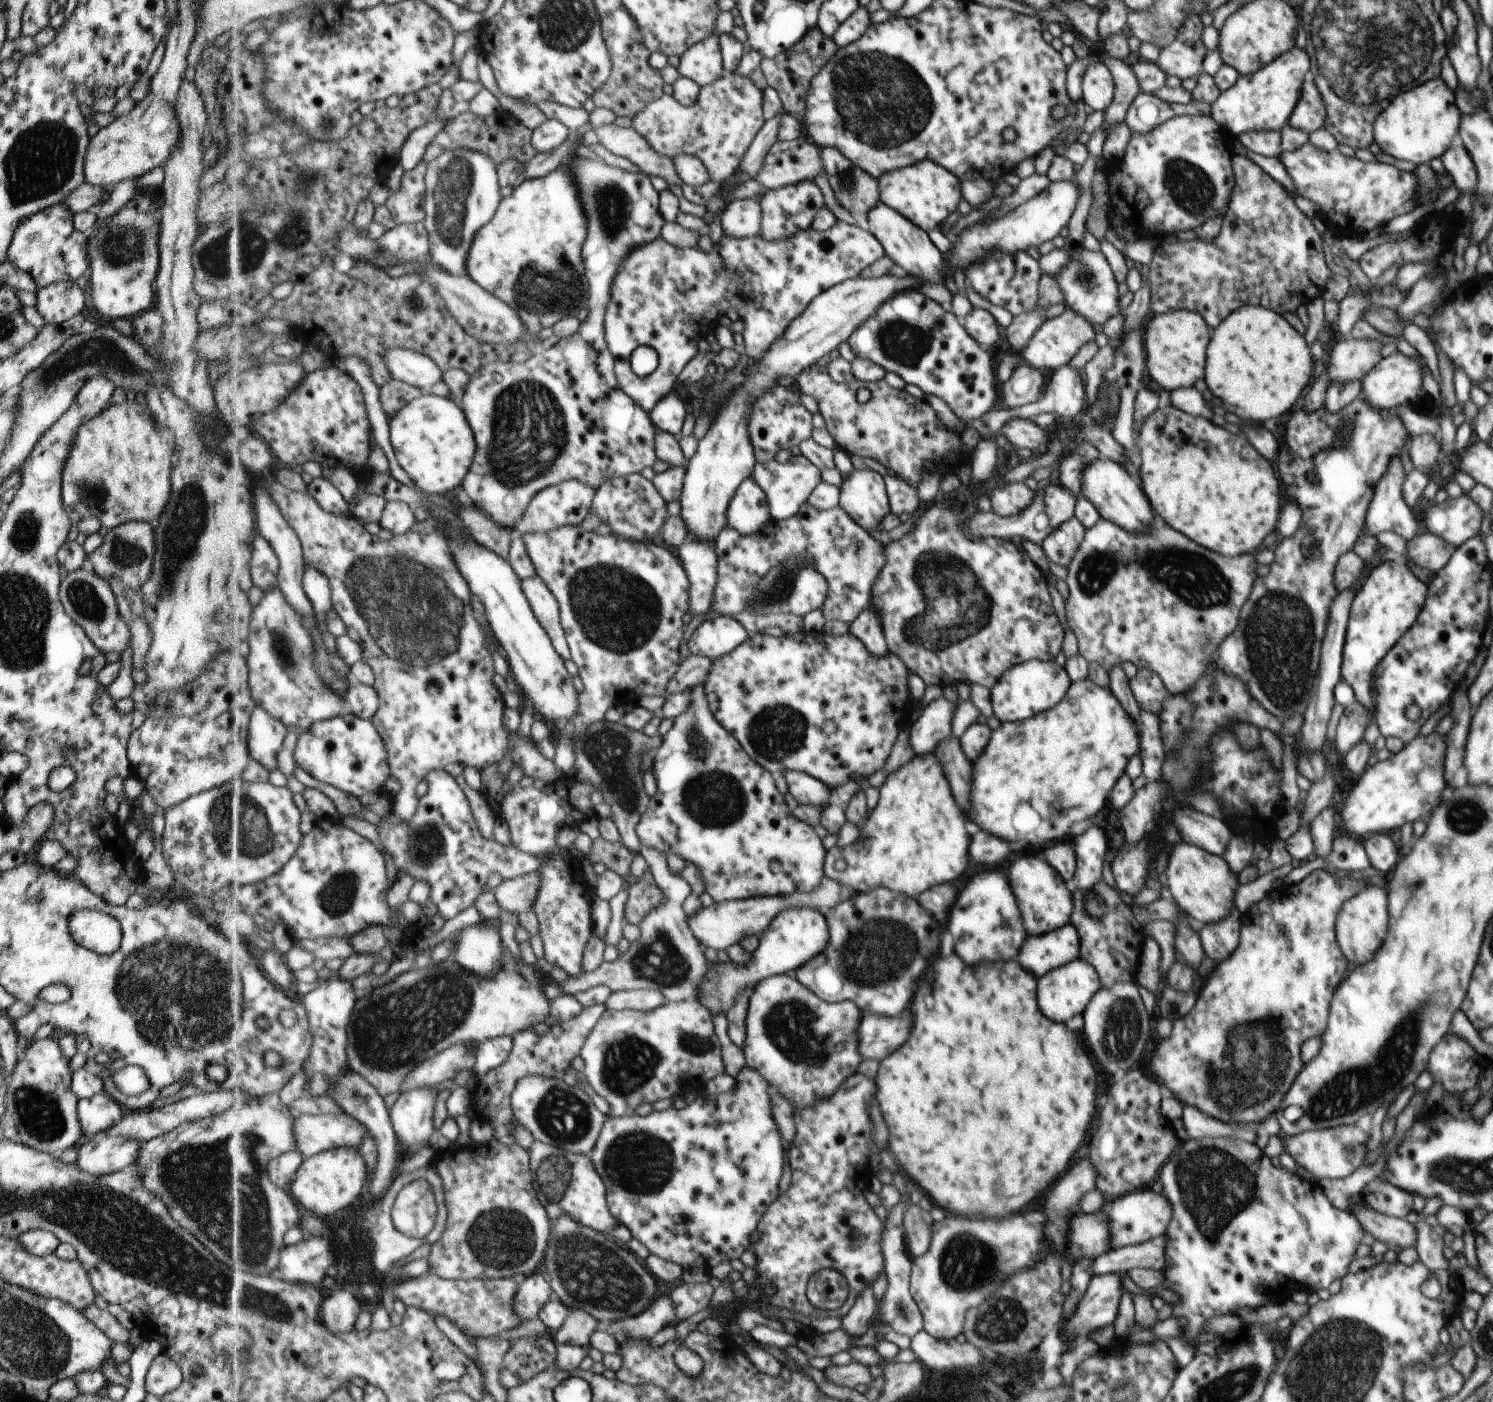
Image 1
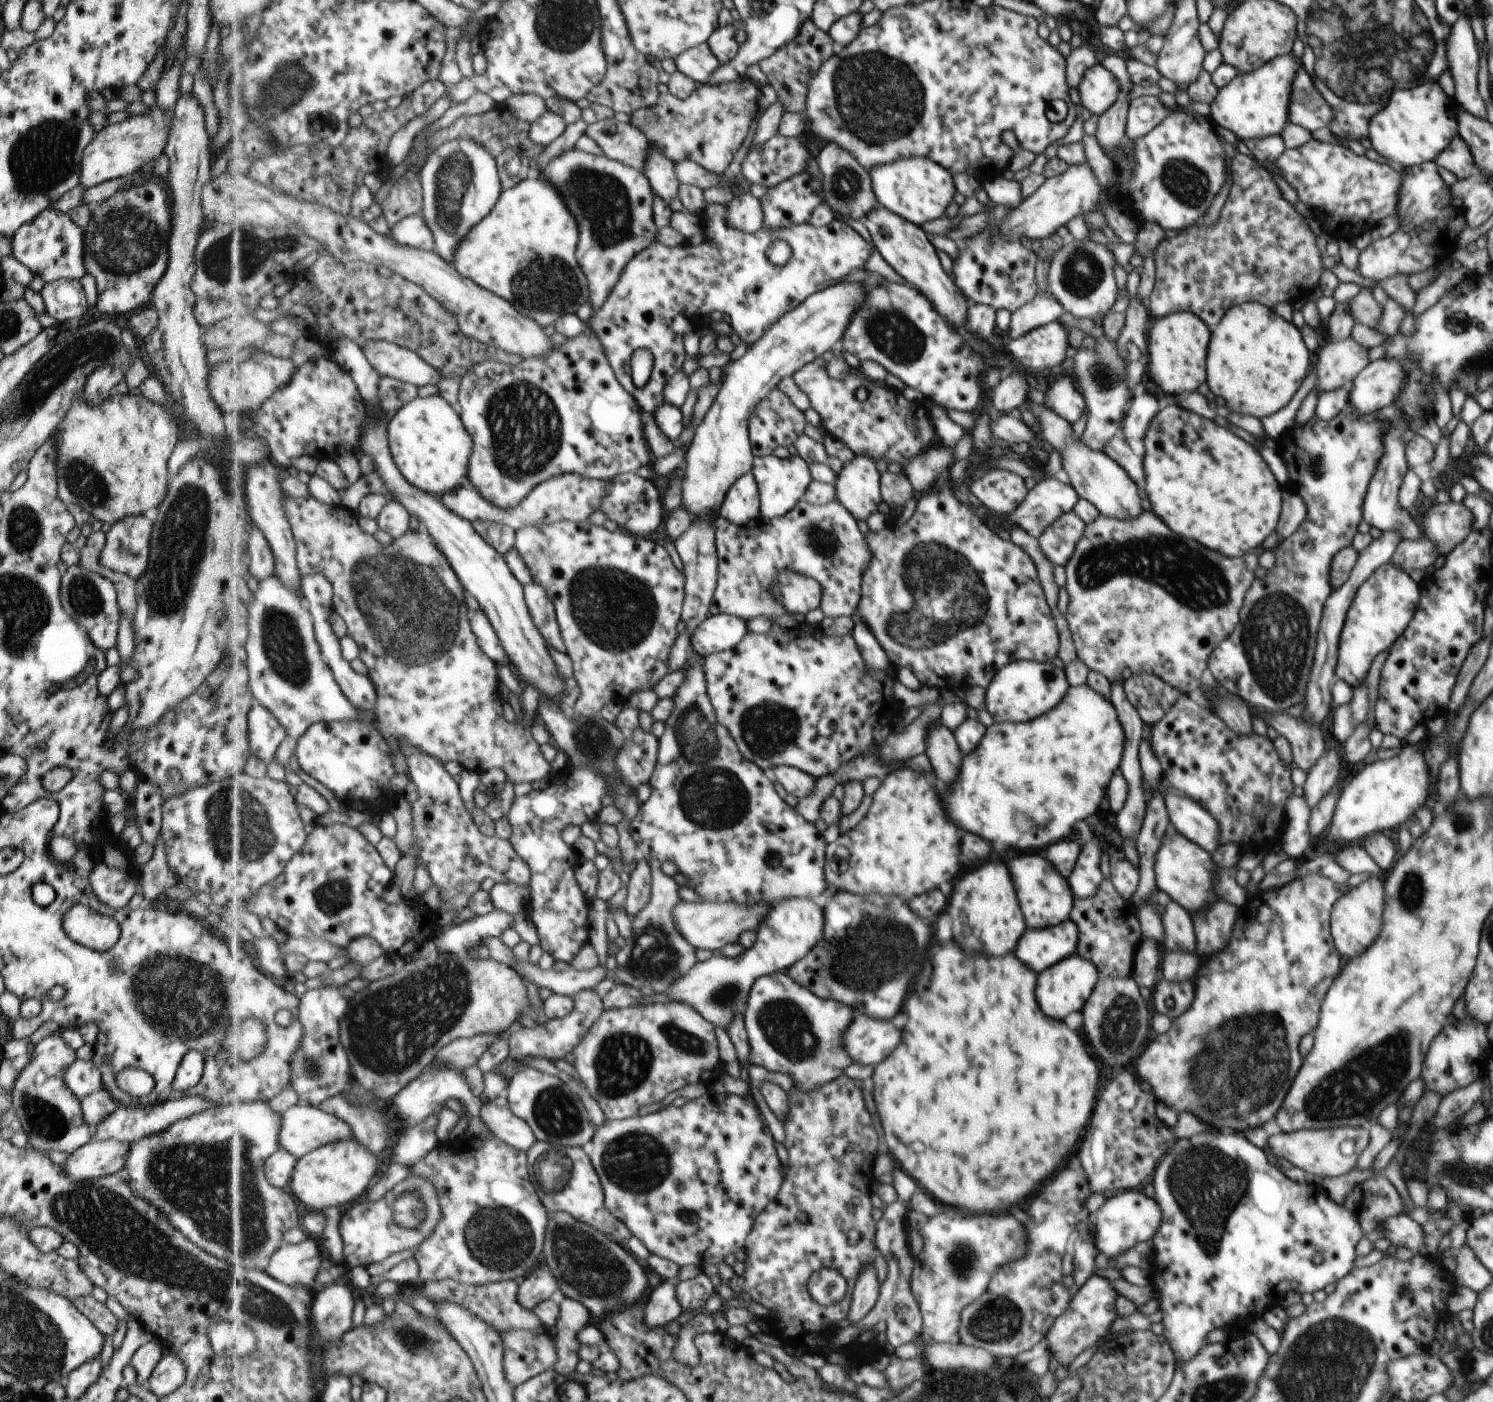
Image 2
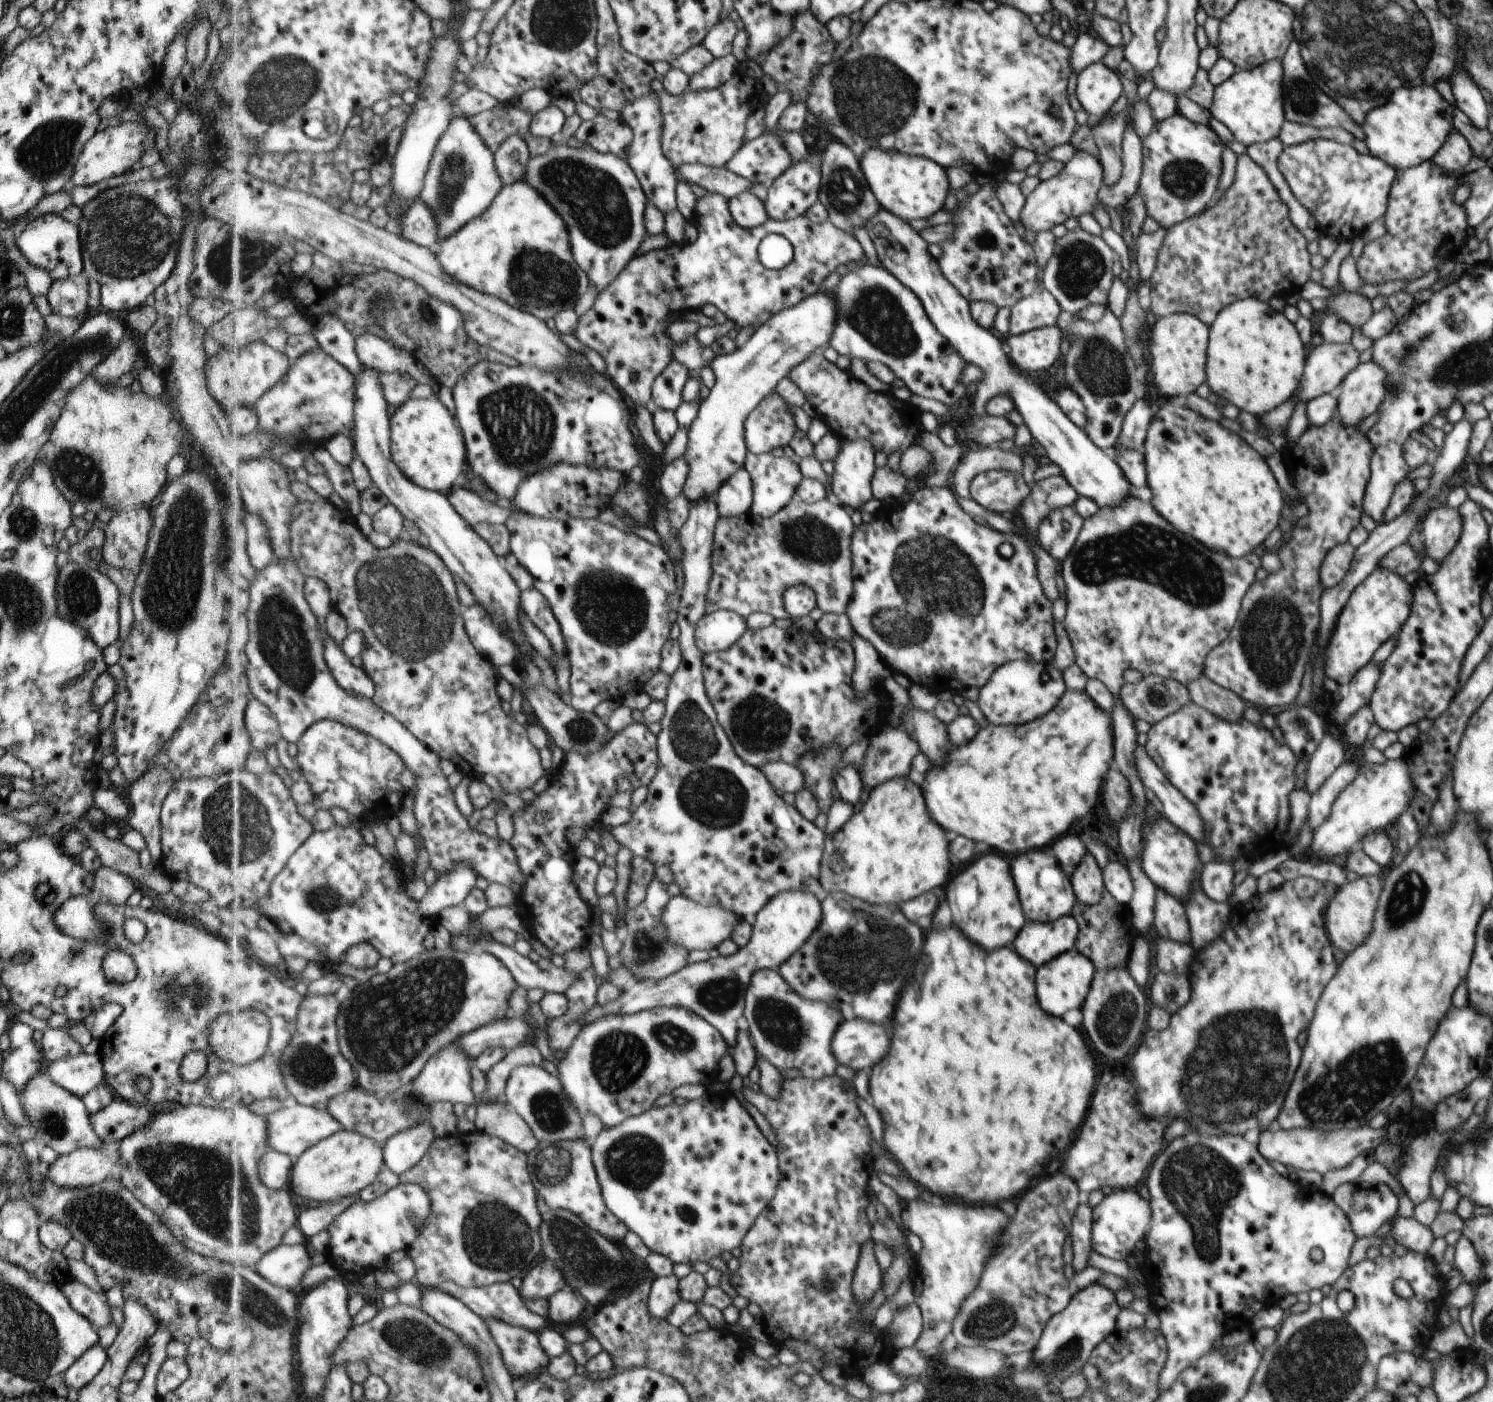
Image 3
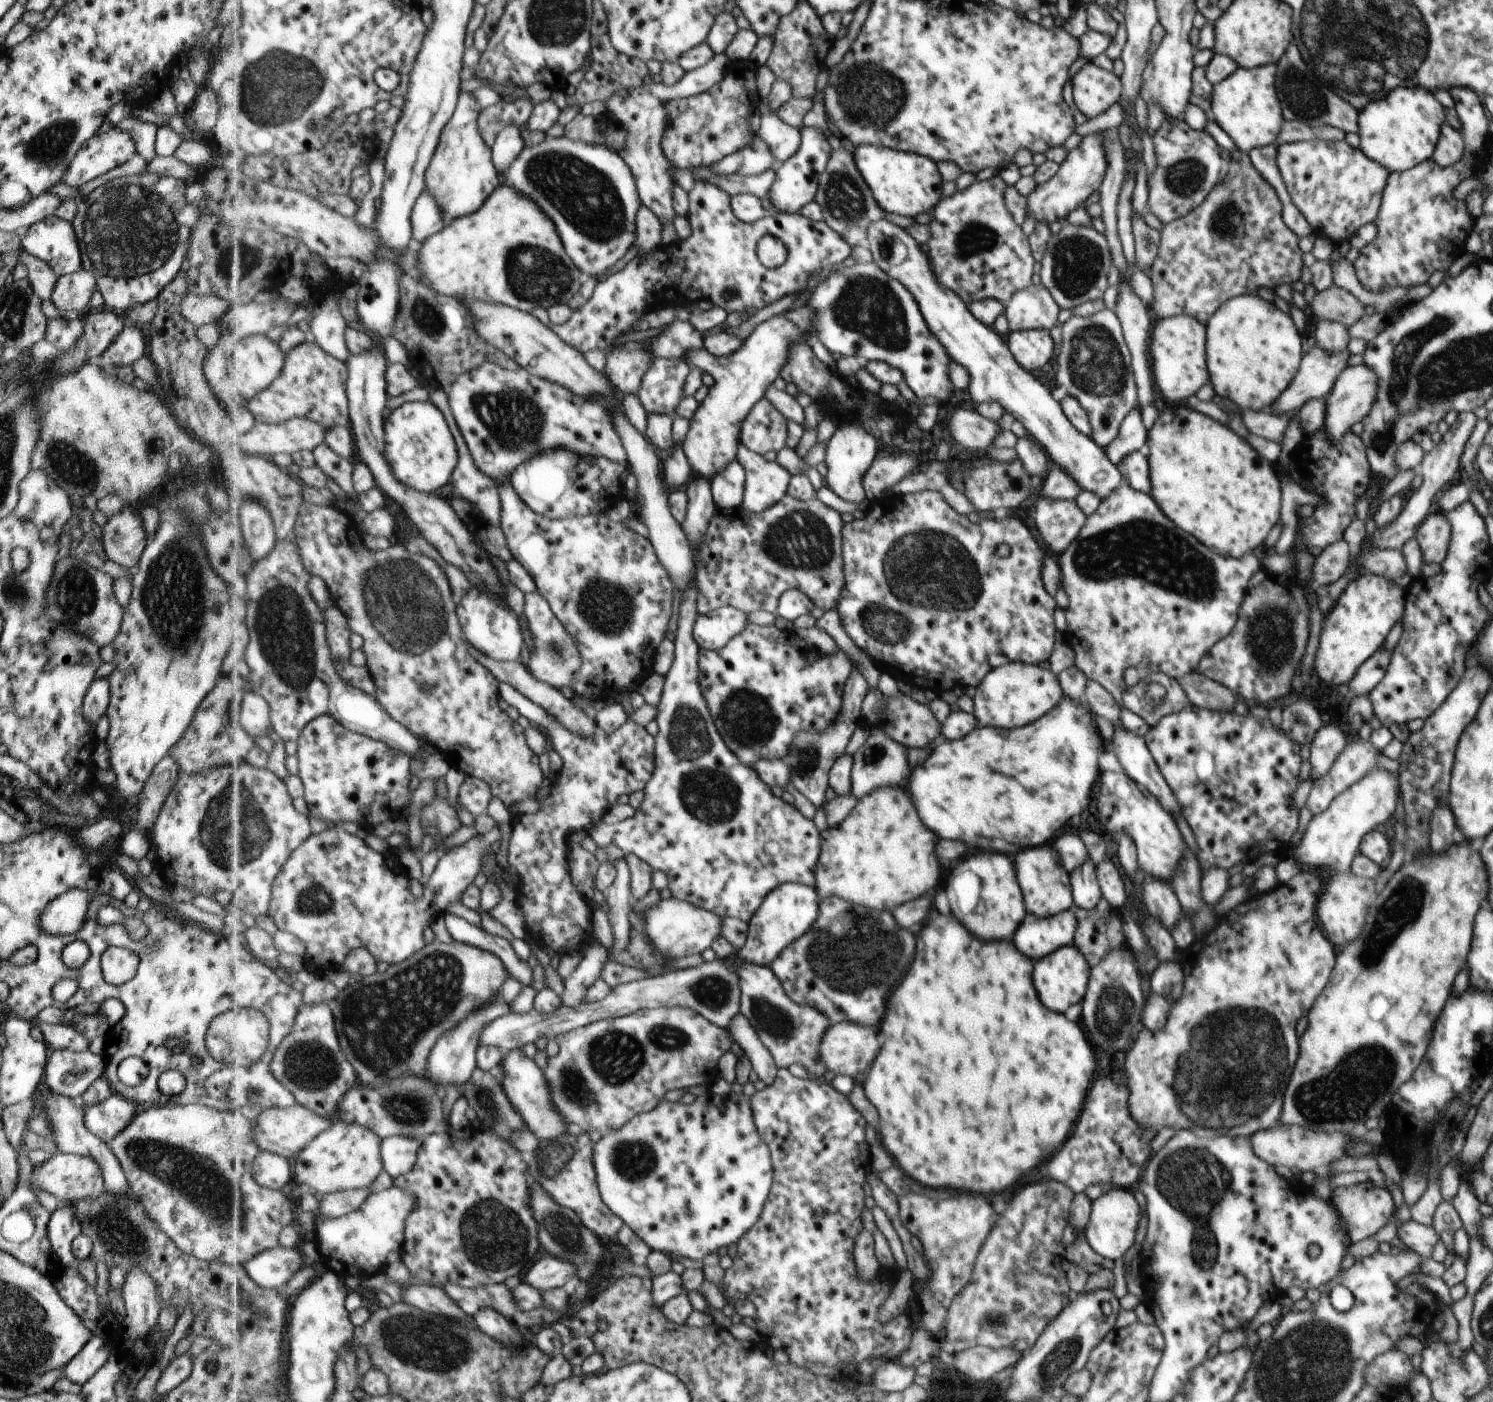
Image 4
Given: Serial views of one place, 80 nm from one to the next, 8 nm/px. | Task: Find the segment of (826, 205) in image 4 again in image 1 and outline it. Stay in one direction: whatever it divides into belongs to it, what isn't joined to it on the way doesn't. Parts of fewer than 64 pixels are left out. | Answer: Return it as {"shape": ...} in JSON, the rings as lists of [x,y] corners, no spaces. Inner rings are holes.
{"shape":[[[825,147],[822,151],[830,186],[843,208],[853,214],[865,214],[881,202],[878,178],[851,162],[835,147]]]}

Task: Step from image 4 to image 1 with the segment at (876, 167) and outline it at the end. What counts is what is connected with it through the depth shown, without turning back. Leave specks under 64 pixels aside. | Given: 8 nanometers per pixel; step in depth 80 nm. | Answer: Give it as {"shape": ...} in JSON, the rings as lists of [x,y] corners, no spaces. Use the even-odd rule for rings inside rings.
{"shape":[[[919,161],[915,165],[910,164],[885,173],[879,182],[881,202],[892,206],[899,214],[927,232],[939,228],[939,224],[957,208],[957,202],[961,198],[959,180],[955,174],[931,161]]]}

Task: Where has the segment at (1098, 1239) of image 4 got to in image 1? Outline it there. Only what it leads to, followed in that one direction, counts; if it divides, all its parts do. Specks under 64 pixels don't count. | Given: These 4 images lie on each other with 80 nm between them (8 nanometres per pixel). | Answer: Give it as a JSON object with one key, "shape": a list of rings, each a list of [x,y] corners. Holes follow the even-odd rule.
{"shape":[[[1150,1188],[1124,1194],[1121,1198],[1116,1198],[1111,1204],[1111,1208],[1106,1214],[1110,1218],[1108,1229],[1110,1230],[1110,1245],[1112,1249],[1134,1245],[1146,1240],[1163,1237],[1171,1222],[1171,1205],[1167,1198],[1161,1193],[1153,1194]]]}

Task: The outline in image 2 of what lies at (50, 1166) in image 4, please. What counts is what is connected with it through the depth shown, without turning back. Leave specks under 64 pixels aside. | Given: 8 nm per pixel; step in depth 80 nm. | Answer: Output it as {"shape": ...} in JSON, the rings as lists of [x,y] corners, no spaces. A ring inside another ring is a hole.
{"shape":[[[91,1138],[76,1148],[61,1164],[64,1173],[77,1182],[123,1172],[129,1144],[115,1139]]]}

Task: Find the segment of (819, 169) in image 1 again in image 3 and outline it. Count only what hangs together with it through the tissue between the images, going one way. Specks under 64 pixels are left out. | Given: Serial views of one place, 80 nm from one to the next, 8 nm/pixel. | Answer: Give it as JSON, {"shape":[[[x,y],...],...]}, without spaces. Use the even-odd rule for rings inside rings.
{"shape":[[[763,132],[745,143],[727,168],[768,188],[796,162],[783,137]]]}

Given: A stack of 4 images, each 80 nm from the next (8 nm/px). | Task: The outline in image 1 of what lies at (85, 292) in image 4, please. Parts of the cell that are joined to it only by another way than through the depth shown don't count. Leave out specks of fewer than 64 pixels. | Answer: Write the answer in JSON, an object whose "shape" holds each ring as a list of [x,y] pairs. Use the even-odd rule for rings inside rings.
{"shape":[[[55,281],[37,288],[35,310],[47,325],[58,325],[83,310],[83,290],[73,281]]]}

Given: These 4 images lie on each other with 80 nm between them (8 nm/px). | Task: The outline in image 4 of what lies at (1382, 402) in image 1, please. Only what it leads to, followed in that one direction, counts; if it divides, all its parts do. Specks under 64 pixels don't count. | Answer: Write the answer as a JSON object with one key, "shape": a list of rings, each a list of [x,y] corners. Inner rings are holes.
{"shape":[[[1349,365],[1345,367],[1335,379],[1332,389],[1325,398],[1326,413],[1324,426],[1328,441],[1339,442],[1343,434],[1349,431],[1355,422],[1359,422],[1370,412],[1371,405],[1378,392],[1378,377],[1370,367],[1361,365]]]}

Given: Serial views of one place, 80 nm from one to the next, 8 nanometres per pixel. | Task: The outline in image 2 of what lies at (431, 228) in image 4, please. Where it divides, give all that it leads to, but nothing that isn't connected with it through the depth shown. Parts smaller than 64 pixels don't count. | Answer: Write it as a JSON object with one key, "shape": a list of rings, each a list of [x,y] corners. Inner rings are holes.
{"shape":[[[411,215],[404,218],[400,223],[390,227],[390,235],[400,245],[433,251],[435,248],[434,232],[430,229],[425,215]]]}

